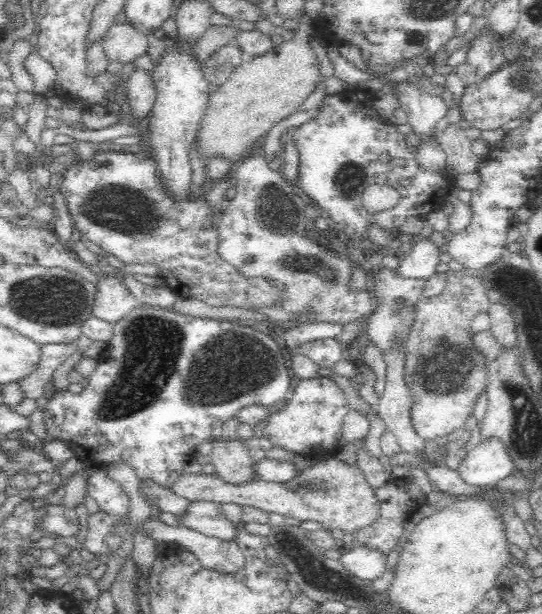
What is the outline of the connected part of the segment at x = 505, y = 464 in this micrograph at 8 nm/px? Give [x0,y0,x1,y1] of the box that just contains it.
[457,441,511,489]

